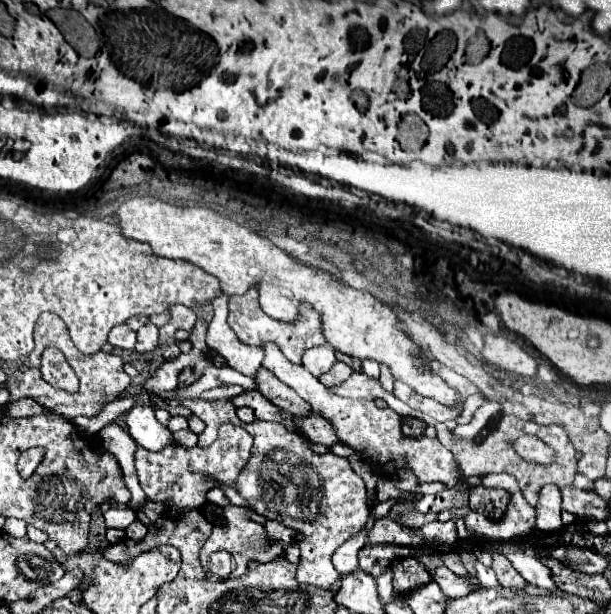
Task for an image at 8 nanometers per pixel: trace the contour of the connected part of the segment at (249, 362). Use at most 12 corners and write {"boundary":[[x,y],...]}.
{"boundary":[[225,293],[213,299],[209,351],[235,371],[255,377],[263,349],[245,345],[227,325]]}

